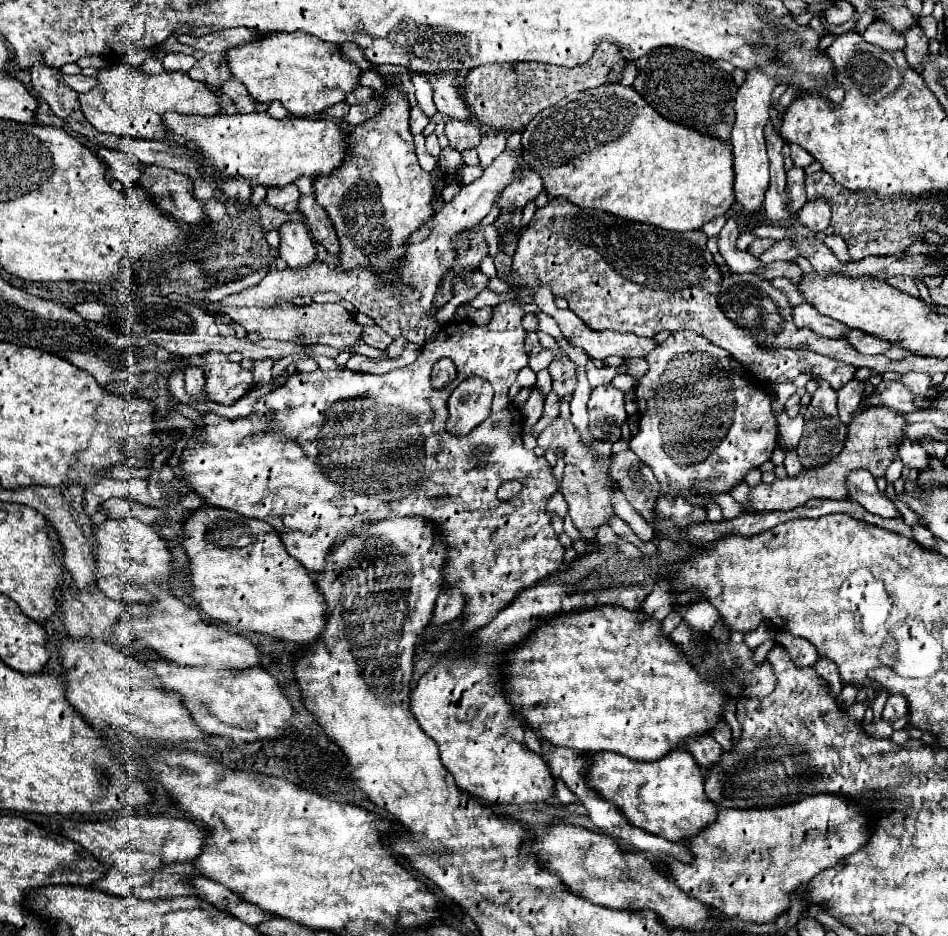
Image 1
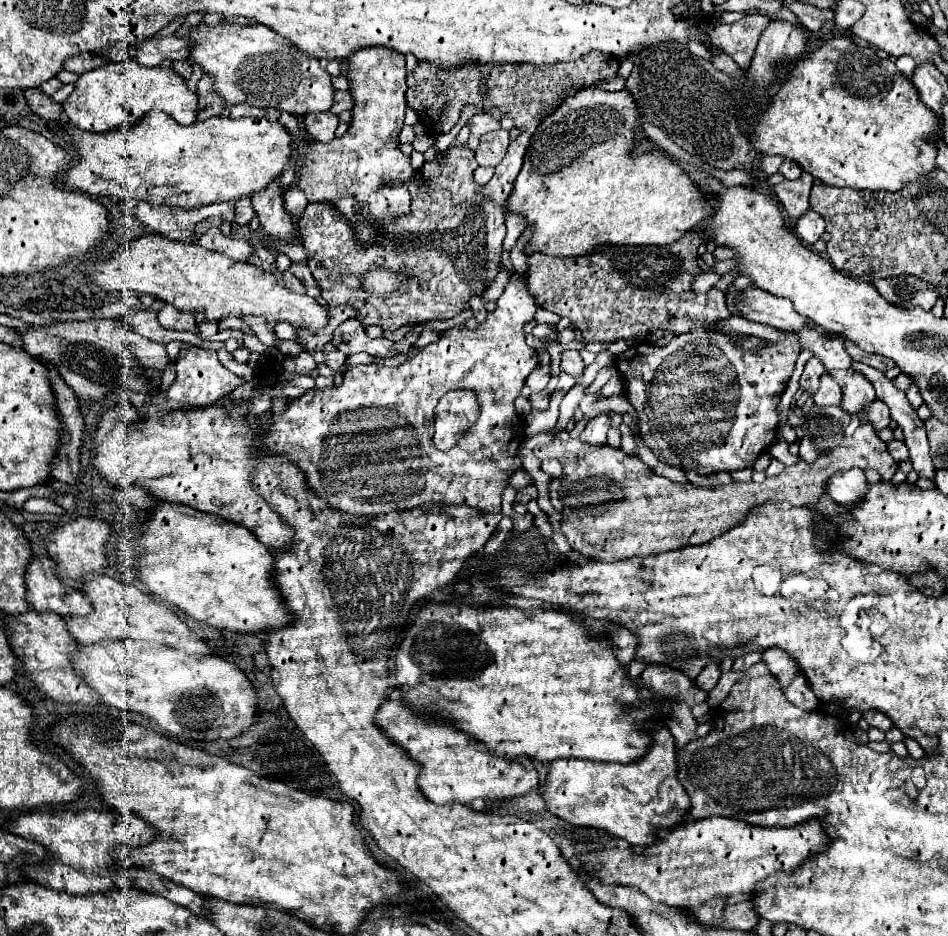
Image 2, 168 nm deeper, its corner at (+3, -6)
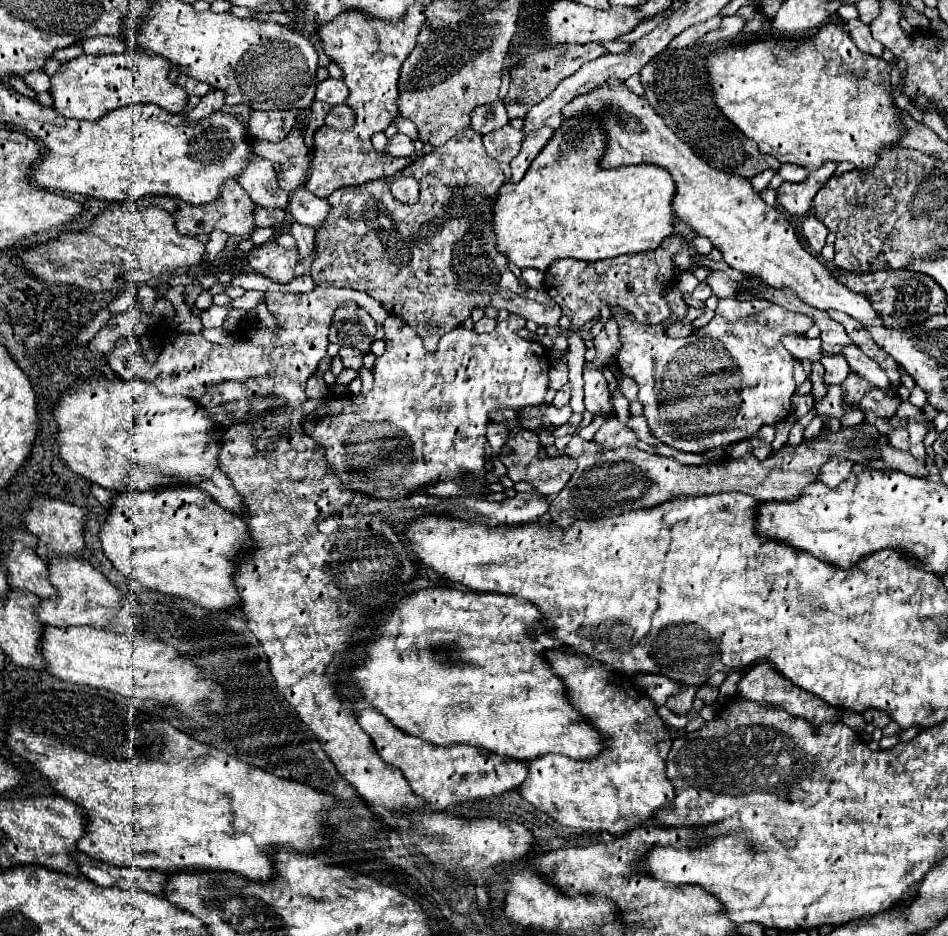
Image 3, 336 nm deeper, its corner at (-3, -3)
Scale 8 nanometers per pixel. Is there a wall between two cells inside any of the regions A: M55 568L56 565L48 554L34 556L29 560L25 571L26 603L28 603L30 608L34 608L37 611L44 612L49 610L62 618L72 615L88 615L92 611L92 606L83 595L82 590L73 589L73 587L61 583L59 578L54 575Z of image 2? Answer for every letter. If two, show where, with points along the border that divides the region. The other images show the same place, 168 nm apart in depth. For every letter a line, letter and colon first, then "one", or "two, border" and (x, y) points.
A: one

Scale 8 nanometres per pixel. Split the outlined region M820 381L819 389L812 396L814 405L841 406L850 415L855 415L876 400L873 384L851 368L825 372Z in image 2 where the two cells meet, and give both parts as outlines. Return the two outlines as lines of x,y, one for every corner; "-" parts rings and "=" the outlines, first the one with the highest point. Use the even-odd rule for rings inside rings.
850,368
833,370
829,374
841,389
843,399
840,406
850,415
863,412
876,400
876,391
873,384
858,371
853,371
=
828,372
823,373
820,379
819,389
812,396
814,405
817,406
840,406
842,401
841,389

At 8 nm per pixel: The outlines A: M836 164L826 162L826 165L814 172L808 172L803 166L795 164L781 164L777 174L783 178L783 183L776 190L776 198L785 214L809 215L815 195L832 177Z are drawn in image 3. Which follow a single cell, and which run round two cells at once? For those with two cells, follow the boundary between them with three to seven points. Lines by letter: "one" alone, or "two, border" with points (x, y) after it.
A: two, border (809, 172), (801, 181), (783, 181)

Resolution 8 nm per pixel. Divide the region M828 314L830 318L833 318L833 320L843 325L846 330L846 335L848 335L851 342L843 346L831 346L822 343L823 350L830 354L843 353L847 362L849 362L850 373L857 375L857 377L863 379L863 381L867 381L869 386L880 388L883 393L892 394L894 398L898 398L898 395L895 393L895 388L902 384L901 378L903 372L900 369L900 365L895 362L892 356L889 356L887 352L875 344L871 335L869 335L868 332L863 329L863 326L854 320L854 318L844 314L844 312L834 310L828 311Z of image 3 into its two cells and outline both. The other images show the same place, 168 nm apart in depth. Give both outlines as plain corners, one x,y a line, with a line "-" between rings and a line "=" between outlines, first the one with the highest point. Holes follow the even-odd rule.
830,310
828,314
830,318
843,325
846,335
854,345
857,345
865,355
877,362
887,372
887,377
891,381
892,387
897,388
902,384
903,372
900,369
900,365
895,362
892,356
889,356
887,352
875,344
871,335
863,329
859,322
844,314
844,312
=
852,342
843,346
822,343
822,347
825,352
830,354
843,353
849,362
850,373
857,375
863,381
867,381
869,386
880,388
883,393
892,394
894,398
898,398
895,388
892,387
891,381
887,377
887,372
877,362
865,355
857,345

